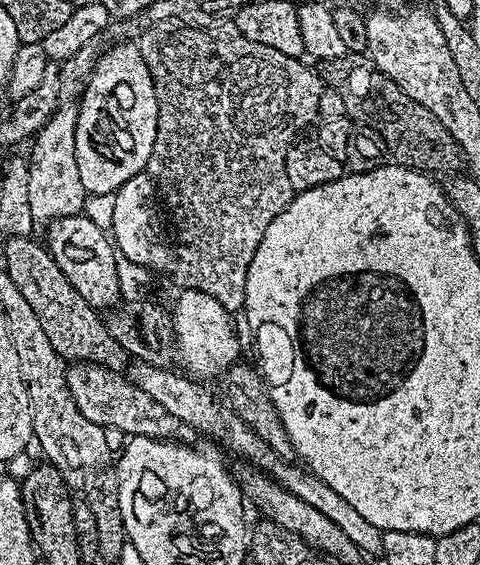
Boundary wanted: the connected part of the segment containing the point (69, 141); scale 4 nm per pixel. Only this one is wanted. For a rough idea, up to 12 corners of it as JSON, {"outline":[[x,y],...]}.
{"outline":[[60,102],[33,136],[35,231],[78,215],[78,102]]}

